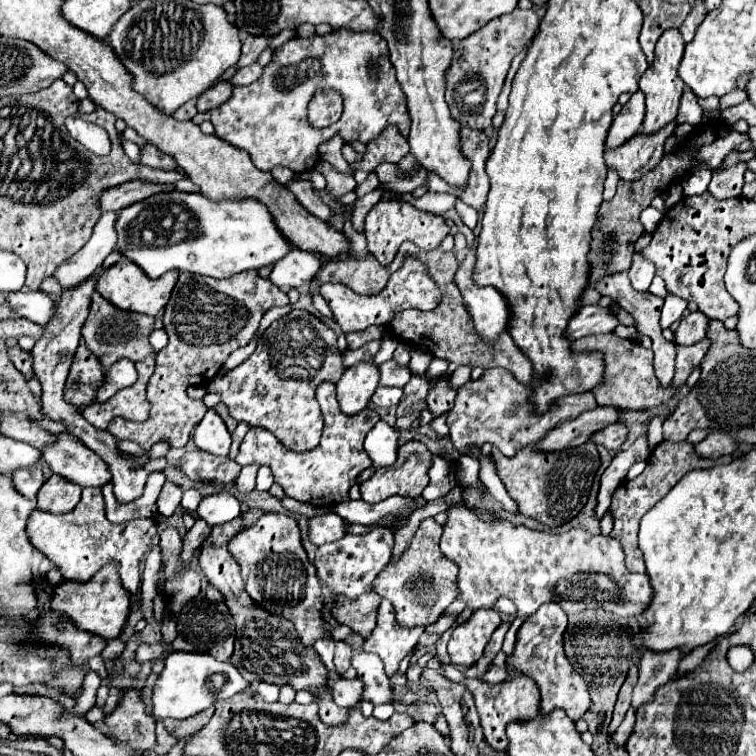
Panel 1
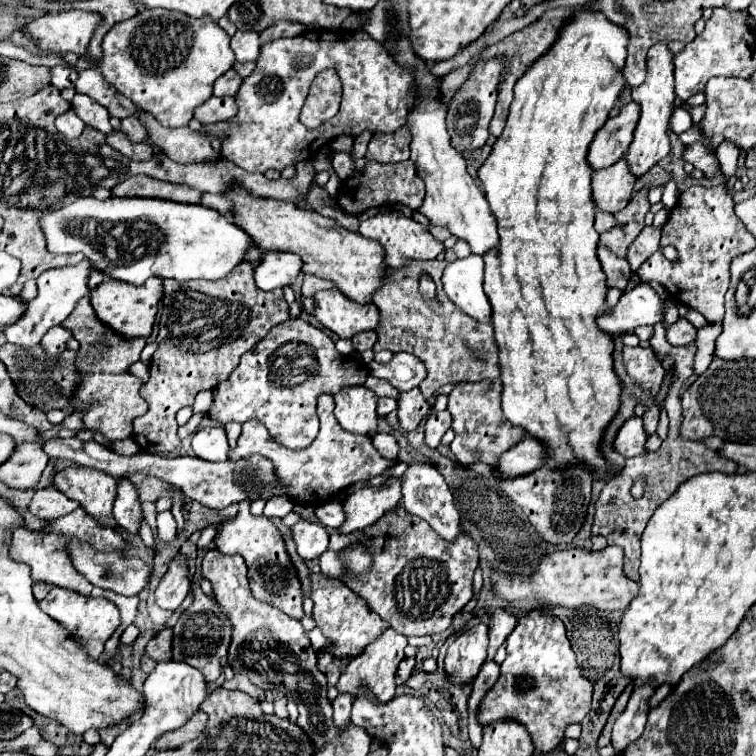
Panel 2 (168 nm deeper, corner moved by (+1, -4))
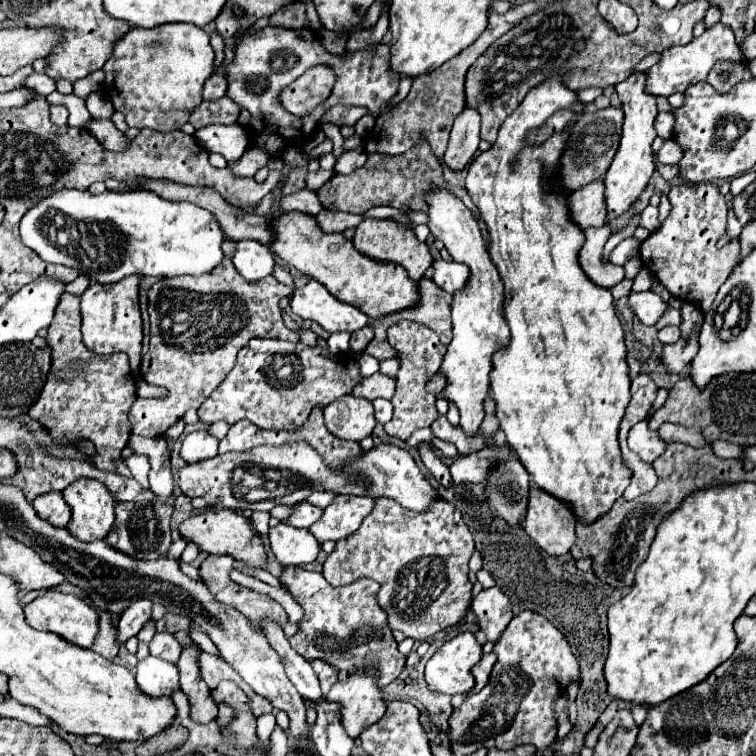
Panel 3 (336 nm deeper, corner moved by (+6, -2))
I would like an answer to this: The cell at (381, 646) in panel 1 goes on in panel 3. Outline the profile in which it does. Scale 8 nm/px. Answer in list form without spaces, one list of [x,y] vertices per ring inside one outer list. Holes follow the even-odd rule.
[[[365,669],[351,673],[343,683],[337,681],[325,699],[341,707],[341,723],[351,739],[357,739],[367,725],[377,723],[385,715],[377,675]]]

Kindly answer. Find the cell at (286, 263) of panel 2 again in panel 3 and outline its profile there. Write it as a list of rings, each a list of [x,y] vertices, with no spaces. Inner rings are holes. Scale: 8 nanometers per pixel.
[[[237,241],[231,261],[247,281],[259,281],[271,275],[275,267],[275,257],[269,247],[259,245],[257,241]]]

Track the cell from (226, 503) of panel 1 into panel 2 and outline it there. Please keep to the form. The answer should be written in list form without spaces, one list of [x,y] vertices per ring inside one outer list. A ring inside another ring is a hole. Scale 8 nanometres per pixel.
[[[212,523],[212,525],[206,525],[204,529],[202,529],[202,535],[200,535],[200,539],[198,539],[198,549],[202,549],[202,547],[210,547],[210,543],[214,541],[214,537],[216,537],[216,529],[218,529],[218,525],[216,523]]]

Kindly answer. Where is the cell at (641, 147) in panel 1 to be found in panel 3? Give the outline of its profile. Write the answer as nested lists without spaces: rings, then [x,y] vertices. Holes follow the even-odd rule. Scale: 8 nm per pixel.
[[[593,181],[591,185],[571,193],[571,197],[567,197],[567,209],[571,221],[577,227],[601,227],[605,223],[603,181]]]

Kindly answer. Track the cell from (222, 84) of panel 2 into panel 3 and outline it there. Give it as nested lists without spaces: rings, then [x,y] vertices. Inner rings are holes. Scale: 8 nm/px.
[[[215,73],[203,85],[203,99],[205,101],[215,101],[215,99],[223,97],[225,91],[227,91],[227,79],[223,75]]]

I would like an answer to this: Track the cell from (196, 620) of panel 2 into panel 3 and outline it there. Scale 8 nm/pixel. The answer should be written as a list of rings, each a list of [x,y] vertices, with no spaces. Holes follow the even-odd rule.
[[[195,647],[183,649],[179,659],[179,685],[191,703],[191,719],[197,723],[211,723],[217,717],[217,705],[211,697],[211,689],[199,677],[199,665],[195,665]]]

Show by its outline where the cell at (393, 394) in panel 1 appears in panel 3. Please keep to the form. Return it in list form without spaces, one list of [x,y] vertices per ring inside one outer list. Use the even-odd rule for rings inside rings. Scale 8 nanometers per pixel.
[[[375,399],[373,407],[375,407],[375,419],[377,419],[377,423],[385,425],[387,421],[391,421],[391,413],[393,413],[391,401],[387,401],[387,399]]]

